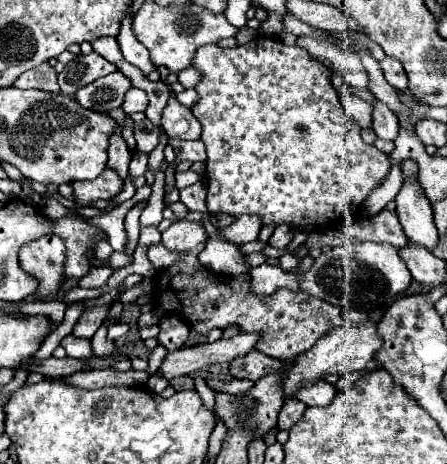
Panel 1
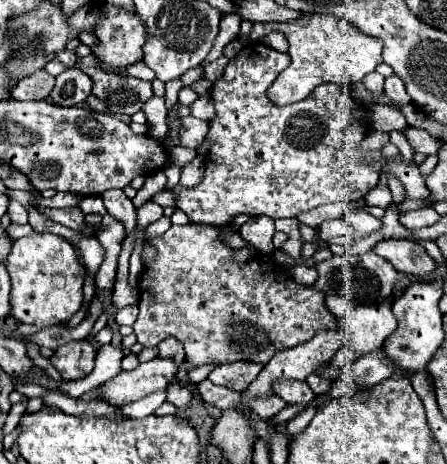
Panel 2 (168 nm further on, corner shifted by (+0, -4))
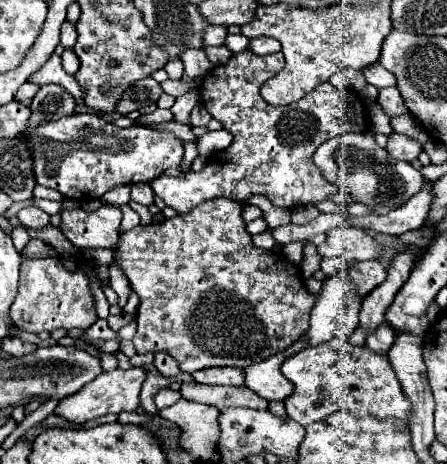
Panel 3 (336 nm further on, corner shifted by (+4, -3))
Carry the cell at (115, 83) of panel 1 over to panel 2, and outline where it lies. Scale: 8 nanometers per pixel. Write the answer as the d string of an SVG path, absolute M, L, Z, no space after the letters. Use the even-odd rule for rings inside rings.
M86 68L88 74L92 74L94 88L92 94L108 104L108 110L112 114L136 114L142 104L152 96L150 82L132 78L132 76L116 76L108 72L100 72L96 68Z

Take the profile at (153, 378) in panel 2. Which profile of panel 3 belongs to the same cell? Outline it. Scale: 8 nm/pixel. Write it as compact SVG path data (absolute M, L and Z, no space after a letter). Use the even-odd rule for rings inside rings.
M132 367L128 371L122 369L114 369L114 371L104 371L102 375L98 375L92 383L88 383L88 387L84 387L84 391L80 391L80 395L70 395L68 399L62 399L56 409L54 415L74 423L74 425L84 425L86 421L92 421L100 415L106 413L122 413L122 411L136 411L138 409L138 395L142 389L142 383L146 379L146 371L140 367Z

